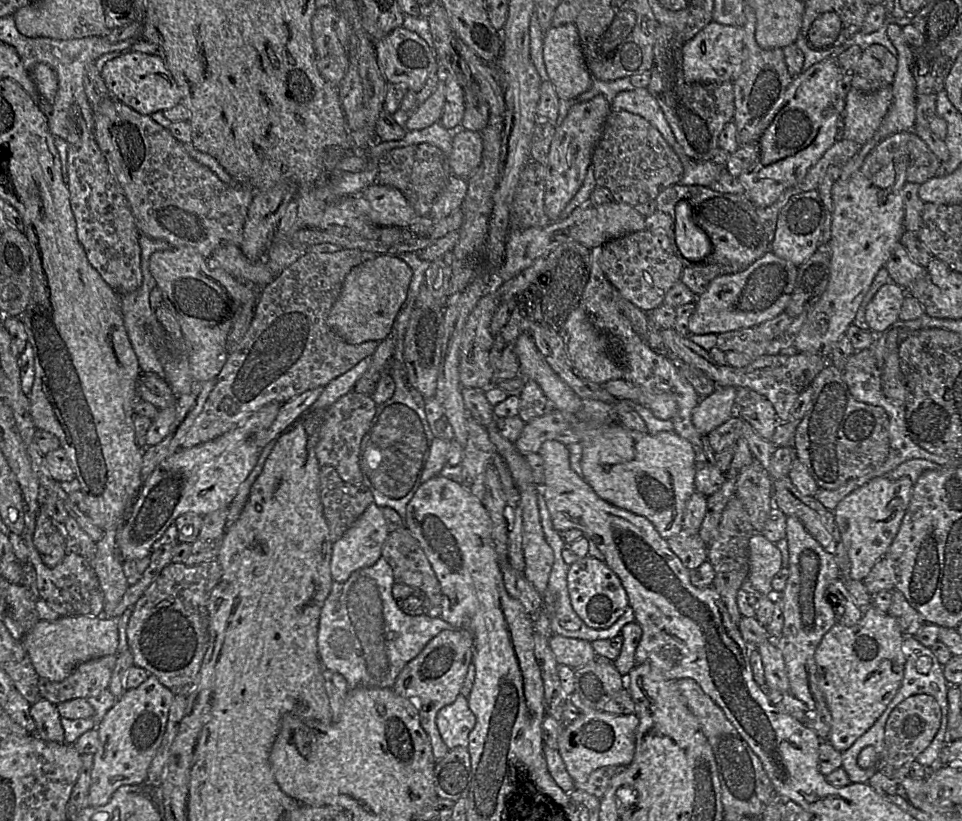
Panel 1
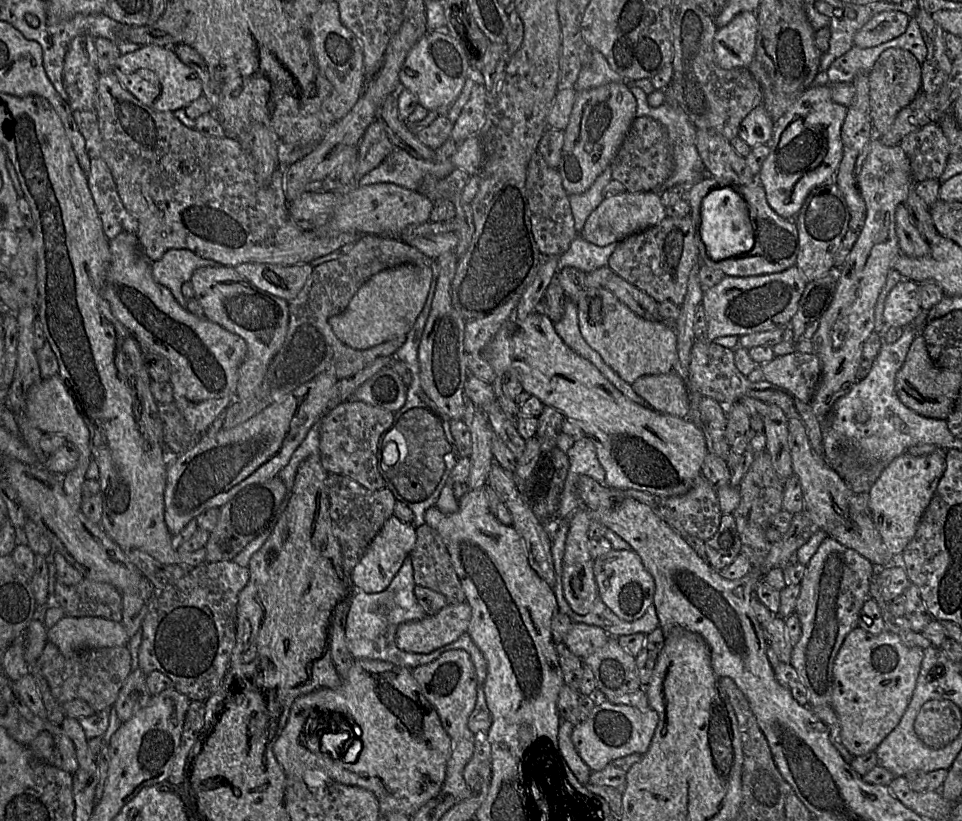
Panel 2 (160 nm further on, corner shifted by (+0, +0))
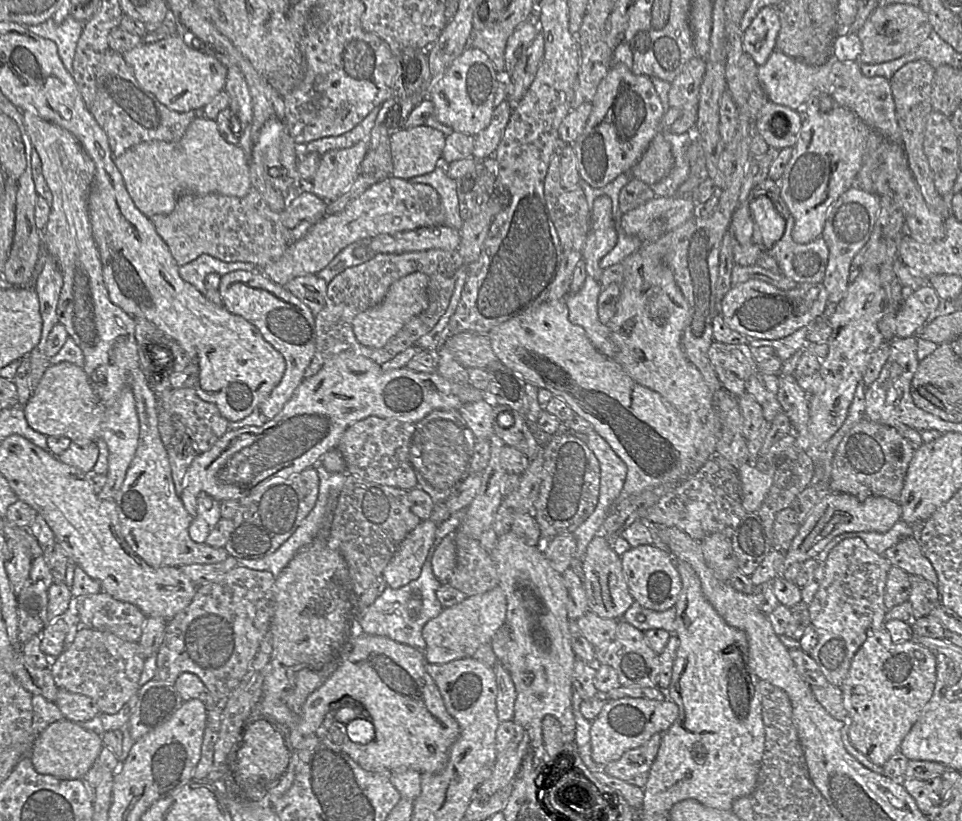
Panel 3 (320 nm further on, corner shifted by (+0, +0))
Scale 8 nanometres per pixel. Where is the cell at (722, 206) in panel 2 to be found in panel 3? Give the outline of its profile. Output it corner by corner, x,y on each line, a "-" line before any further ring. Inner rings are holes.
750,195
748,204
754,221
752,242
766,252
782,237
786,227
785,220
765,196
753,198

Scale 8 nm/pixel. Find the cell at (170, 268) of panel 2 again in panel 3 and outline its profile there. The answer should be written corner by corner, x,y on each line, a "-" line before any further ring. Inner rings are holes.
202,255
192,262
179,266
179,275
201,293
206,292
205,280
210,274
224,275
237,270
254,271
257,266
246,262
224,262
211,256

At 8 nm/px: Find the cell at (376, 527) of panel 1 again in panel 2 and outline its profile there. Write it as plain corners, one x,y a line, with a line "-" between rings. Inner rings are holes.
390,517
372,540
364,555
354,567
350,582
356,591
379,593
388,588
405,560
410,556
416,543
416,526

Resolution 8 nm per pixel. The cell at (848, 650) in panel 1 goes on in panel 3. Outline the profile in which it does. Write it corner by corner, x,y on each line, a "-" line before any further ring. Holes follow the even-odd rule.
886,629
869,636
852,659
841,690
843,705
852,720
848,729
854,748
883,766
897,752
933,695
936,655
918,642
894,642

